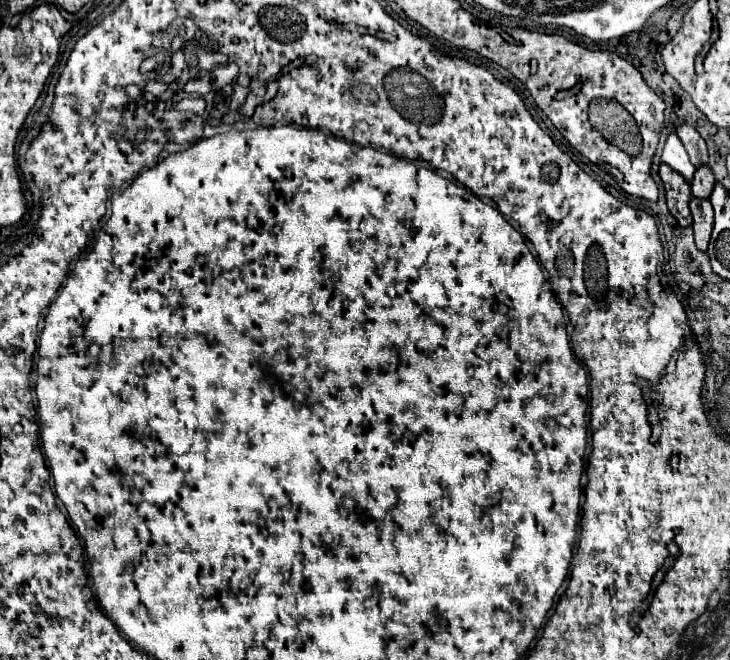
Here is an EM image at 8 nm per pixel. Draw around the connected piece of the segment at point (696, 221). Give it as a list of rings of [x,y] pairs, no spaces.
[[[691,200],[691,216],[693,216],[693,230],[695,230],[695,244],[701,252],[707,252],[707,244],[711,238],[713,228],[713,212],[709,200]]]

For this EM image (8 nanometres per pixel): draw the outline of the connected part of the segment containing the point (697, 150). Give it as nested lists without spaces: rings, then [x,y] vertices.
[[[683,124],[683,126],[677,128],[677,136],[679,136],[679,140],[683,142],[683,146],[685,146],[685,150],[687,150],[693,166],[695,166],[695,168],[705,166],[707,160],[709,160],[709,156],[707,156],[705,140],[699,136],[699,132],[697,132],[695,128]]]

